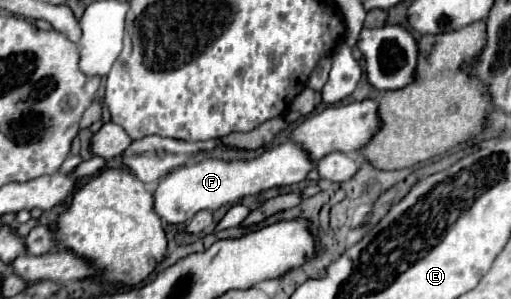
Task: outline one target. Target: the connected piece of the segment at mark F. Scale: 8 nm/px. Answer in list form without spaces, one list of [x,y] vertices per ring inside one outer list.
[[[287,141],[253,161],[219,161],[219,159],[203,159],[199,163],[189,163],[173,169],[163,179],[159,179],[155,187],[155,211],[167,223],[185,223],[197,211],[209,209],[215,211],[225,205],[237,203],[245,195],[257,195],[271,187],[285,187],[299,183],[307,177],[307,173],[315,167],[315,161],[307,155],[307,151],[295,143]]]

